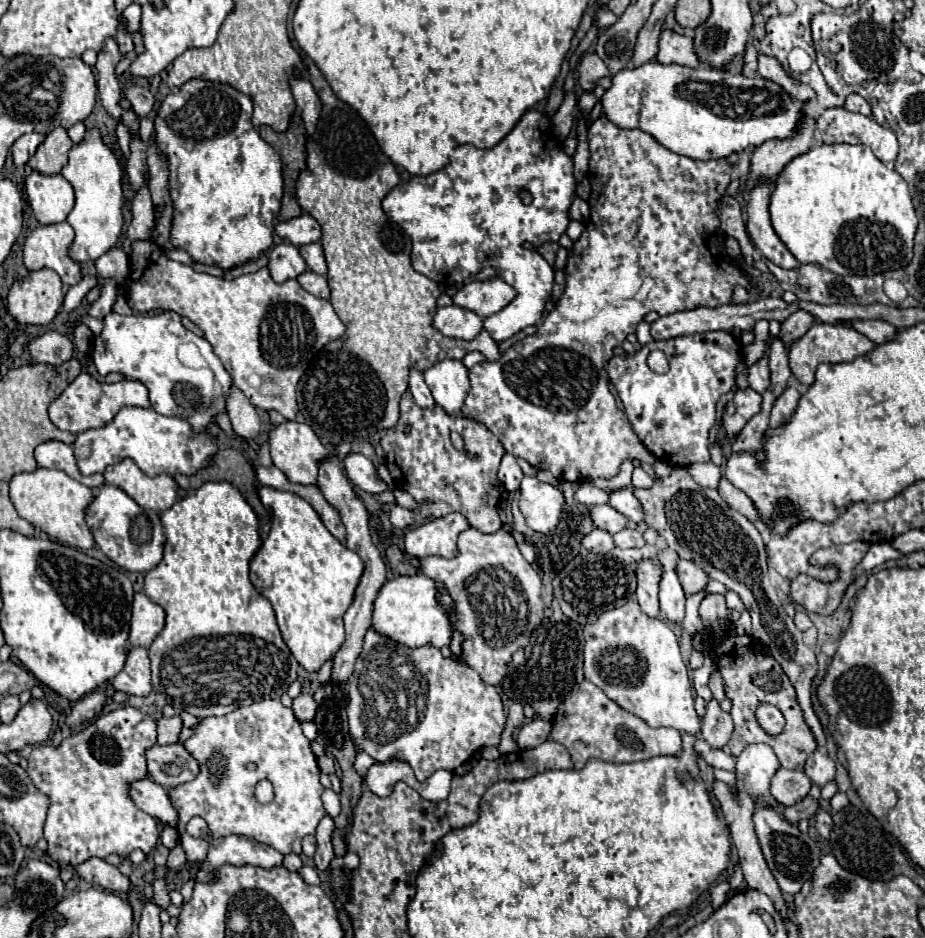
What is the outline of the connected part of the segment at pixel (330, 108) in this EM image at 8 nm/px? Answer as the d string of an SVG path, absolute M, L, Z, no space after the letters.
M306 60L306 68L308 80L312 82L322 100L322 114L316 126L316 134L306 144L308 168L300 174L296 182L296 198L302 210L308 212L322 226L322 248L328 262L328 284L332 292L330 302L338 318L346 326L346 334L340 340L326 344L316 356L314 364L300 378L298 408L304 416L304 422L318 434L318 438L330 444L354 444L360 438L368 438L370 434L384 432L396 426L400 414L398 402L408 390L410 368L430 368L442 358L464 360L464 356L474 350L482 352L488 362L494 362L500 358L500 352L484 330L468 342L448 338L432 326L432 318L438 308L434 294L442 294L444 288L438 282L426 278L424 274L414 272L410 264L410 236L398 224L390 222L382 210L382 200L400 182L396 166L378 148L376 138L372 136L366 122L358 116L358 112L334 96L318 66L312 60Z

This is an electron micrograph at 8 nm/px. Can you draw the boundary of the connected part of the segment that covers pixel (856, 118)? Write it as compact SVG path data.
M828 108L820 114L820 118L816 120L816 130L822 134L824 144L864 144L868 148L872 148L874 156L878 160L886 162L894 162L898 156L898 140L896 134L884 126L880 126L878 122L874 122L868 116L856 114L856 112L848 112L846 108Z

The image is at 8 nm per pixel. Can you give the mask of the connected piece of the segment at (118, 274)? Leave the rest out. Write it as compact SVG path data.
M110 248L106 254L102 254L96 262L96 272L102 278L114 278L118 284L122 284L128 276L130 264L128 264L128 256L120 250L120 248Z

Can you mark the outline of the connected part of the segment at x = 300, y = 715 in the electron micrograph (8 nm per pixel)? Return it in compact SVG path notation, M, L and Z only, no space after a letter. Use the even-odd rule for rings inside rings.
M300 694L298 698L292 700L292 710L300 722L312 720L318 710L318 702L312 698L312 694Z

